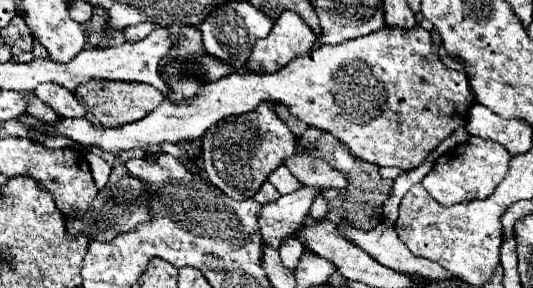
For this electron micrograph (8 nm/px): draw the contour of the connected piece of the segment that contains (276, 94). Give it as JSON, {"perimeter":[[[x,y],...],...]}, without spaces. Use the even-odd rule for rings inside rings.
{"perimeter":[[[418,25],[412,31],[400,27],[386,27],[372,35],[350,39],[340,45],[318,45],[306,55],[296,57],[276,73],[260,73],[260,75],[232,73],[214,83],[204,83],[200,87],[200,93],[194,95],[192,99],[180,99],[180,101],[164,99],[154,111],[150,111],[150,115],[146,115],[146,119],[128,123],[124,127],[96,127],[86,117],[76,117],[76,119],[60,117],[50,125],[30,117],[28,113],[20,115],[18,119],[36,131],[42,133],[48,131],[54,137],[64,135],[88,149],[98,147],[100,151],[110,151],[118,155],[126,149],[158,149],[162,143],[200,139],[206,133],[206,129],[218,123],[220,119],[254,111],[262,101],[274,101],[286,105],[292,111],[292,115],[296,115],[310,127],[318,127],[338,137],[344,145],[348,145],[350,153],[362,161],[374,163],[378,167],[394,165],[404,171],[410,171],[418,167],[424,161],[424,157],[440,141],[444,141],[456,127],[466,125],[466,119],[470,115],[468,105],[474,103],[474,95],[468,83],[468,75],[464,75],[464,71],[448,69],[432,53],[430,33]]]}

